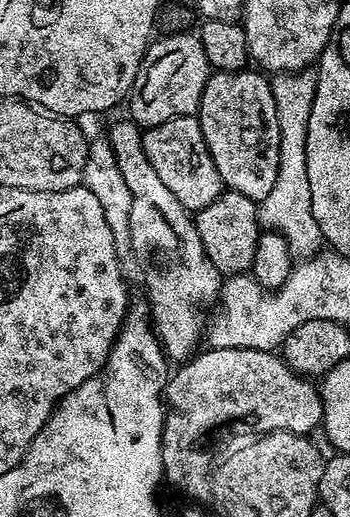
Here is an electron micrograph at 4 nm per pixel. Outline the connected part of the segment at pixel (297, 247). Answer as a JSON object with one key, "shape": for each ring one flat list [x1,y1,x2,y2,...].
{"shape":[[313,70,299,73,280,73,272,80,273,98,276,102,276,119,280,126,280,167,272,191,259,202,259,224,268,231,284,235,291,257,306,260,321,250,323,239,320,225,312,213,312,191,308,187,307,133,308,120,315,98,317,74]]}

